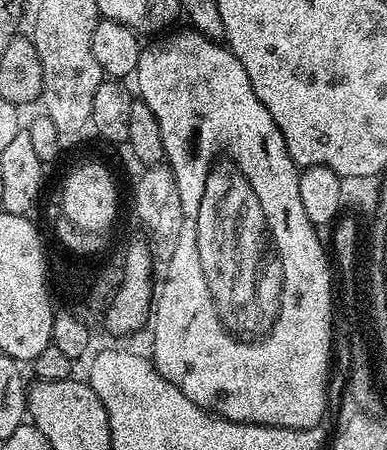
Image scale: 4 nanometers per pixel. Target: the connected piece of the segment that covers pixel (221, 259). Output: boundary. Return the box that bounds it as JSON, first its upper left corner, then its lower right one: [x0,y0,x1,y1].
[133,28,333,430]

